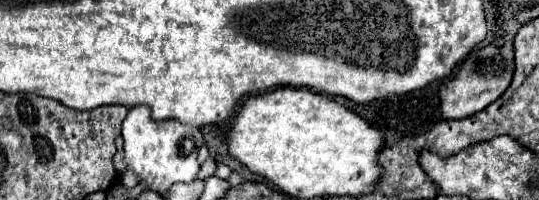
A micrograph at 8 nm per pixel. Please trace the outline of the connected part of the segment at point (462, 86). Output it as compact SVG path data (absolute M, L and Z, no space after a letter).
M511 44L505 46L483 46L475 48L459 66L451 80L441 84L439 88L439 108L443 118L447 120L459 120L477 114L481 108L487 108L491 102L495 102L511 84L515 72L515 52Z

